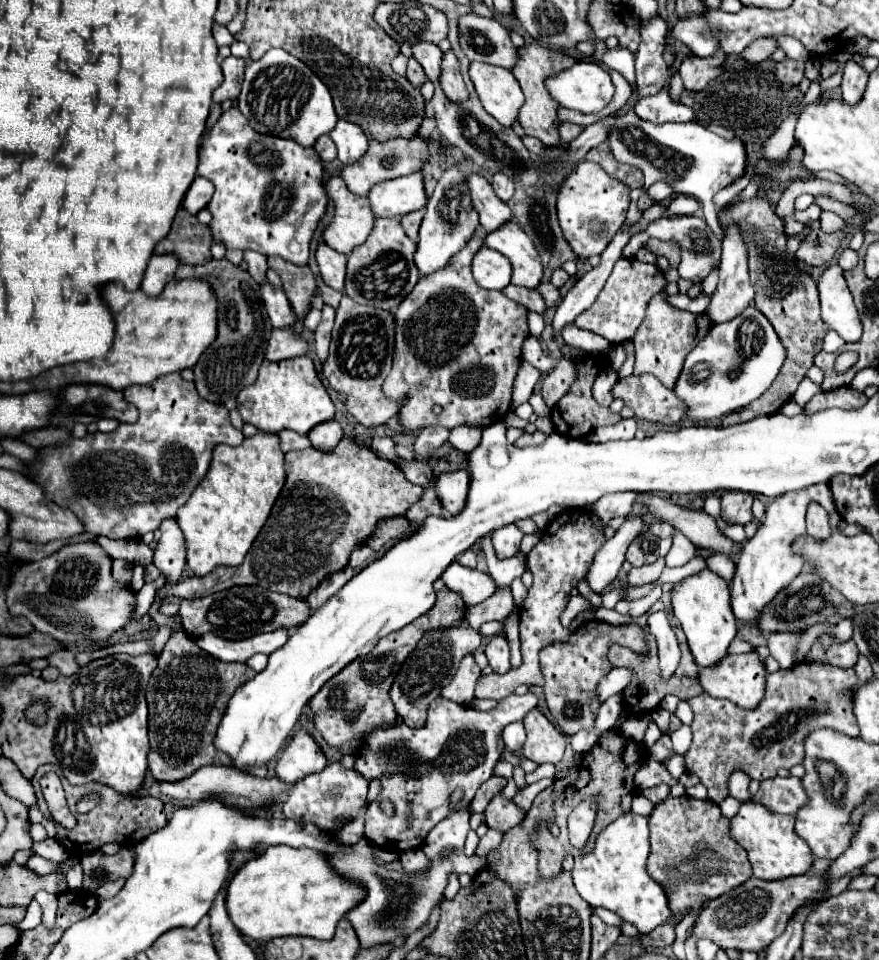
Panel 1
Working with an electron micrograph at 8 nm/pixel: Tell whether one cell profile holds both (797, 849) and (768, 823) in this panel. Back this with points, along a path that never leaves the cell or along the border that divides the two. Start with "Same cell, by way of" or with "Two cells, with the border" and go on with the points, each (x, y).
Same cell, by way of (779, 838), (764, 826)

